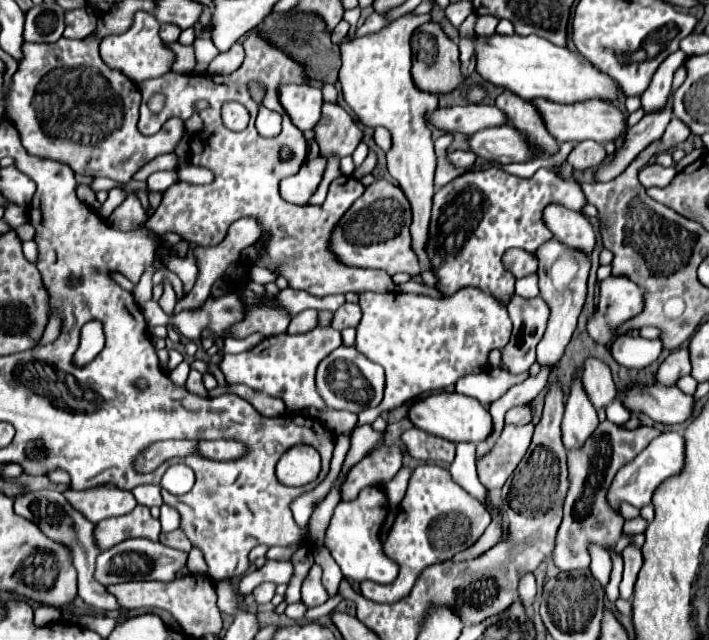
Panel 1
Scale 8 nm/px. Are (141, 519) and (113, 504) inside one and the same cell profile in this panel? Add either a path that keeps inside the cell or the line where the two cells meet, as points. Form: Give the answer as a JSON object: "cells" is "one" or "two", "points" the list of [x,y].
{"cells":"two","points":[[95,524],[107,518],[128,514],[130,513],[130,511],[132,511],[132,509],[134,509],[134,507],[136,507],[137,504]]}

